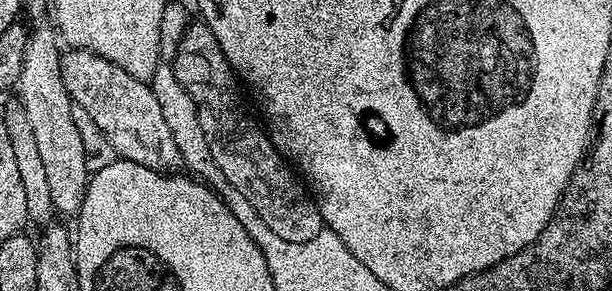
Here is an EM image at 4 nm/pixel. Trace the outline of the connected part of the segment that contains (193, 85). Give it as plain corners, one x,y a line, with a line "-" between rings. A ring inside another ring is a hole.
196,21
189,26
179,49
176,50
174,70
177,81
196,107
203,146
205,148
208,146
208,155
212,158
213,165
220,170
221,177
240,195
238,197
251,205
258,213
258,217
261,217
262,221
265,221
266,225
282,240
290,241
291,244
305,244
306,241
319,238
324,230
320,211
308,196
301,178
273,145
265,128
261,124
259,126
246,112
238,91
237,76
222,53
214,33
210,33
207,23

